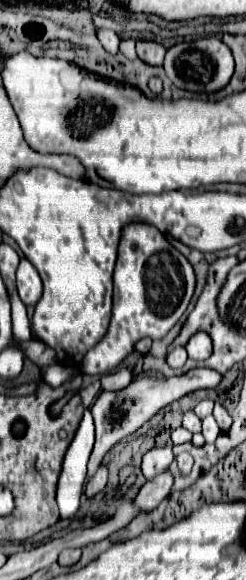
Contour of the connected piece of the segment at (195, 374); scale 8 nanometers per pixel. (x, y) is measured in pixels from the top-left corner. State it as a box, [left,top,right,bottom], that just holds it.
[87,369,223,479]

